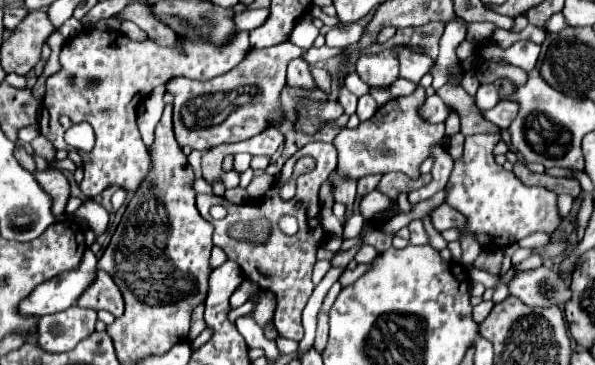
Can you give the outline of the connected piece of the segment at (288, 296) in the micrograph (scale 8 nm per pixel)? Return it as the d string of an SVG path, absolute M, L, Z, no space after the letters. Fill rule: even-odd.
M314 141L314 143L308 143L304 145L294 157L290 157L286 163L284 163L284 169L280 171L280 177L274 181L274 185L264 193L262 199L258 199L256 203L242 203L242 205L234 205L234 203L224 203L222 197L216 197L216 195L196 195L196 209L198 213L206 219L206 221L212 221L214 225L214 245L220 247L226 255L228 255L228 261L234 261L240 265L242 273L244 273L244 279L256 283L260 289L264 291L272 291L274 297L276 297L276 313L274 313L274 327L276 331L280 333L280 337L286 337L286 339L292 339L292 341L300 341L302 335L304 335L304 329L302 329L302 311L314 291L314 285L312 285L312 267L316 263L316 251L322 247L322 243L326 241L326 231L320 223L320 203L318 203L318 189L320 185L328 179L328 175L332 173L332 169L336 167L336 147L332 143L320 143L320 141ZM300 157L314 157L316 165L310 173L302 173L296 177L296 183L298 183L298 191L296 191L296 197L292 201L282 201L278 197L278 189L280 185L284 185L292 173L294 173L294 165ZM296 203L300 203L302 207L294 207ZM212 205L224 205L228 209L228 215L222 219L222 221L216 221L210 217L208 209ZM260 215L272 219L272 239L268 239L266 247L252 247L252 243L236 243L234 239L228 239L228 225L234 223L236 219L258 219ZM284 215L294 215L298 219L298 225L300 225L300 231L292 237L284 235L278 227L278 219L284 217Z

